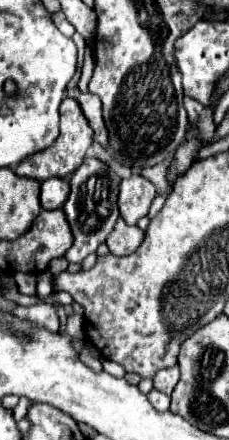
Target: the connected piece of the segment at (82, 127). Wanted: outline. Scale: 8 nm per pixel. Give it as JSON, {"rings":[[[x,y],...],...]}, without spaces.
{"rings":[[[64,98],[60,104],[60,136],[56,138],[56,142],[50,148],[20,162],[16,168],[16,174],[26,176],[26,178],[34,178],[40,182],[44,182],[50,176],[66,178],[82,164],[82,158],[86,156],[86,150],[90,148],[90,144],[92,144],[92,130],[82,114],[82,108],[78,106],[78,102],[74,98]]]}

